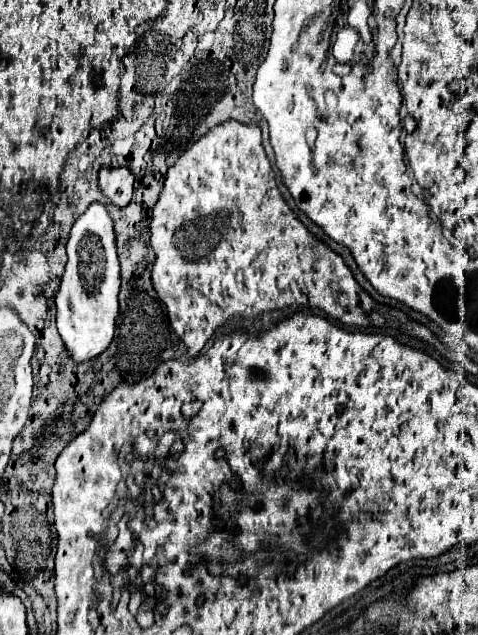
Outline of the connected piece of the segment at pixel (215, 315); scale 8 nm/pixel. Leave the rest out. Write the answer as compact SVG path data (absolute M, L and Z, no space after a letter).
M229 121L185 147L181 157L169 167L163 193L153 209L151 247L157 255L153 267L153 285L169 311L171 327L187 345L189 357L195 357L213 337L213 333L233 315L241 315L249 321L261 313L293 305L311 305L313 309L321 309L327 313L327 317L345 325L379 323L383 327L393 327L427 341L437 351L447 355L447 349L427 327L407 319L407 315L397 309L375 303L355 281L343 257L315 239L295 217L277 187L271 163L261 145L261 129L257 125Z

